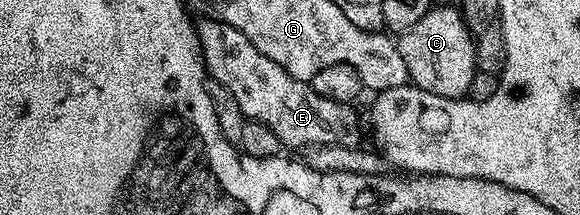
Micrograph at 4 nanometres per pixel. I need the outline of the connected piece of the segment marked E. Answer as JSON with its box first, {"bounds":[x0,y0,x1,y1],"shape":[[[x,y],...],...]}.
{"bounds":[196,18,359,150],"shape":[[[202,18],[197,21],[196,31],[209,79],[215,85],[223,84],[230,91],[227,92],[229,99],[238,103],[247,120],[268,126],[268,130],[280,138],[283,149],[309,150],[320,144],[352,148],[359,143],[357,107],[332,102],[316,94],[307,81],[292,78],[284,66],[276,66],[272,58],[260,54],[260,50],[236,30],[236,26],[228,26],[223,20]]]}

